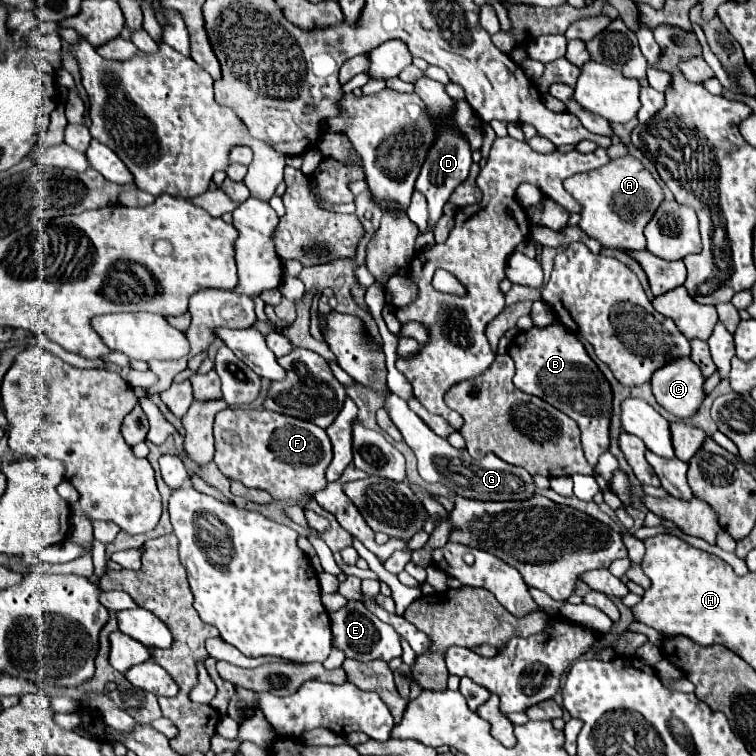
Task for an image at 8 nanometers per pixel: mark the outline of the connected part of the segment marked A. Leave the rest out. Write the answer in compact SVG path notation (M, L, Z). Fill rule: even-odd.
M631 155L611 159L605 167L577 173L565 181L565 189L571 191L573 199L581 205L581 221L577 223L589 237L597 239L601 247L643 251L645 235L643 229L653 219L653 211L661 205L663 189L643 163Z

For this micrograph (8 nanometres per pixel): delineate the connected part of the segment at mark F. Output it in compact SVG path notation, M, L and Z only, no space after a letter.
M225 409L215 417L215 463L221 473L229 479L241 481L245 487L263 489L273 499L279 501L307 501L311 495L327 487L325 471L333 459L333 447L325 433L325 429L313 425L311 421L303 421L297 417L289 417L285 413L275 413L267 409Z

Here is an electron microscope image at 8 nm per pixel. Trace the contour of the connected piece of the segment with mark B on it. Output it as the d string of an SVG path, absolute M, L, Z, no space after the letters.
M549 325L549 327L533 327L529 331L521 331L515 335L515 339L509 345L509 355L515 361L515 377L513 383L517 389L537 395L555 409L563 411L565 415L573 417L573 421L581 429L581 443L585 451L585 459L595 467L599 461L599 455L609 449L609 425L613 415L613 391L605 375L599 371L597 363L587 355L585 345L577 339L575 333L571 333L565 325Z

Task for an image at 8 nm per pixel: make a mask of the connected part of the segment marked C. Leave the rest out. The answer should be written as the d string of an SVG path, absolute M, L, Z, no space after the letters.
M675 359L651 379L657 403L679 419L687 419L699 411L705 401L703 385L705 377L691 359Z

